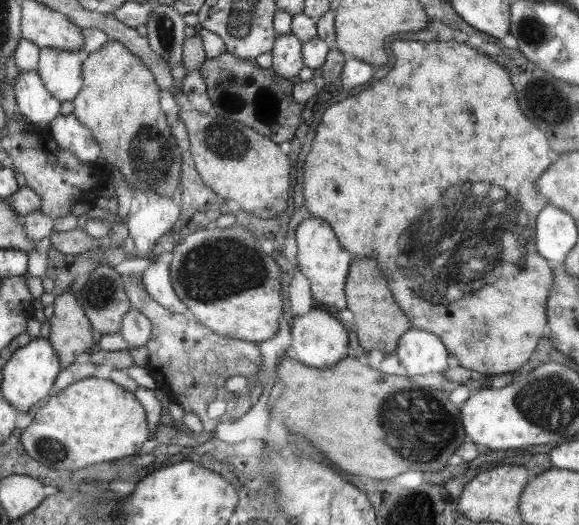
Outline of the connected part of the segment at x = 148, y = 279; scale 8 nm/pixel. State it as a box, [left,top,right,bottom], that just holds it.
[141,260,188,315]

